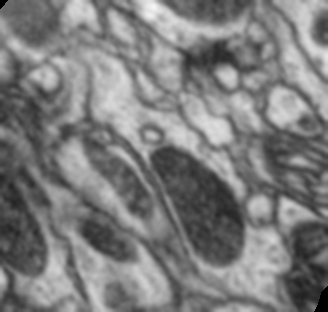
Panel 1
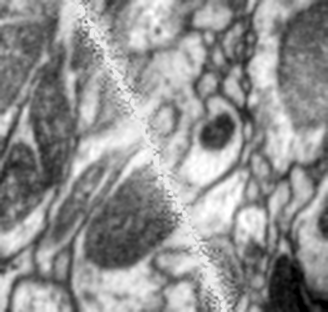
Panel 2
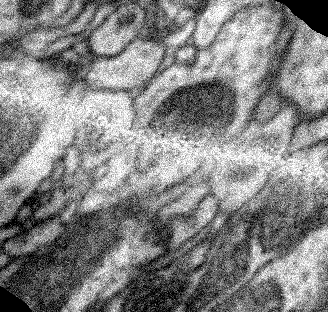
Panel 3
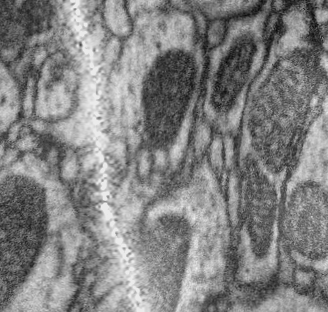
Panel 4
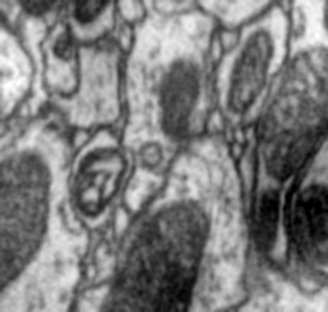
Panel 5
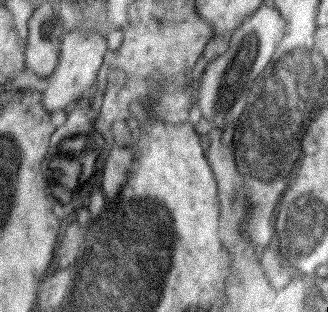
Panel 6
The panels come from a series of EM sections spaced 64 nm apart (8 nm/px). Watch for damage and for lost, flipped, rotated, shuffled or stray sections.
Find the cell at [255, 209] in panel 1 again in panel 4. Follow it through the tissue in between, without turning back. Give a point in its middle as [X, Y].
[113, 48]

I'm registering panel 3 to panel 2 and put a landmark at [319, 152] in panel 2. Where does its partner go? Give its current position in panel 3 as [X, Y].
[14, 58]

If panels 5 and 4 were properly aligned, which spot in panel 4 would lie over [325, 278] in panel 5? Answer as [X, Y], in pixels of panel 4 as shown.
[315, 271]

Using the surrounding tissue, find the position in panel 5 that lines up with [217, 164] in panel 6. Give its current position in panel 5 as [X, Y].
[242, 161]

